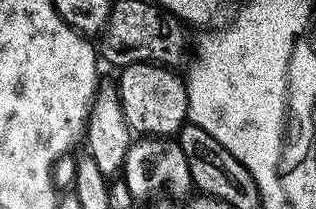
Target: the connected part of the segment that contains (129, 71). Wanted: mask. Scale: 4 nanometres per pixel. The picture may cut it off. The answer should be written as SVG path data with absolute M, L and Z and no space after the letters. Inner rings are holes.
M152 62L125 65L119 73L121 75L116 79L117 93L129 128L135 134L146 137L170 137L177 134L188 118L188 87L183 76L176 74L176 71L169 66Z

